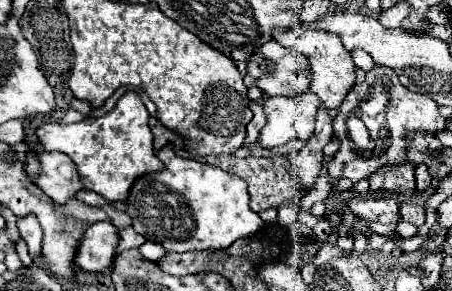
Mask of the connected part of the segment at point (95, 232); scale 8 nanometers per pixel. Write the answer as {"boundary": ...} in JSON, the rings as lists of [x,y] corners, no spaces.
{"boundary":[[[95,222],[87,228],[75,264],[87,272],[103,272],[117,256],[119,230],[111,222]]]}

